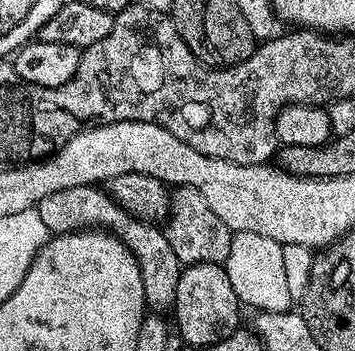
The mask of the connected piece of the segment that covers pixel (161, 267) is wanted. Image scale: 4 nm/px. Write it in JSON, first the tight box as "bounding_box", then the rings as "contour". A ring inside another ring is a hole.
{"bounding_box":[36,185,184,313],"contour":[[[76,185],[76,189],[60,189],[60,193],[51,193],[50,196],[40,200],[36,210],[40,213],[40,221],[44,221],[44,225],[54,235],[94,228],[118,236],[140,265],[140,275],[144,277],[147,308],[158,313],[165,312],[165,307],[166,310],[173,308],[176,285],[180,281],[184,264],[176,257],[176,253],[172,253],[172,245],[168,245],[168,237],[161,226],[132,217],[110,197],[109,190],[98,185],[93,187]]]}

